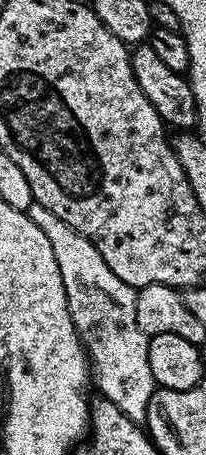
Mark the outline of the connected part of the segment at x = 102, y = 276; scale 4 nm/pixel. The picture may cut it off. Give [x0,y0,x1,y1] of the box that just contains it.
[27,202,155,425]

